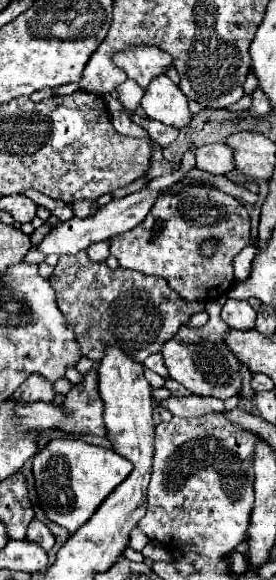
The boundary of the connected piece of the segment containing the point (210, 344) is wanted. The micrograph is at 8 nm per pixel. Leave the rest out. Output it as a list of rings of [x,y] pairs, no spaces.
[[[222,296],[220,300],[212,300],[206,304],[208,314],[210,314],[210,320],[206,326],[202,326],[202,328],[182,326],[178,330],[178,336],[174,336],[174,340],[168,340],[162,346],[164,364],[170,372],[170,378],[180,382],[192,394],[214,396],[220,400],[238,396],[240,388],[242,388],[240,364],[238,364],[238,360],[234,360],[234,356],[230,356],[230,352],[226,352],[226,344],[222,344],[222,336],[226,336],[226,332],[230,330],[228,324],[220,318],[220,310],[226,300],[228,298]]]

